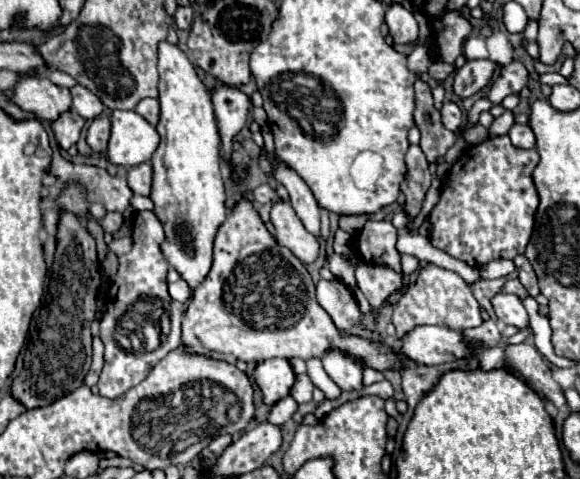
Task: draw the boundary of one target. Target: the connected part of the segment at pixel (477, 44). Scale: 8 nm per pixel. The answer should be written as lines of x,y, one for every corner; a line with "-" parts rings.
470,36
464,42
464,56
468,60
486,60
488,58
488,50
486,50
486,42
482,36

